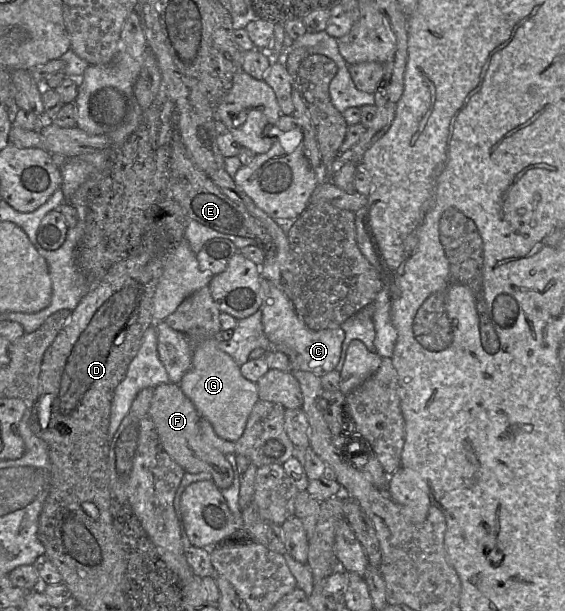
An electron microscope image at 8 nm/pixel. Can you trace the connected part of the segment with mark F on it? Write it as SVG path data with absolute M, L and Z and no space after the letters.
M168 382L154 388L150 416L165 451L185 472L210 473L220 489L232 485L235 473L230 462L225 454L205 441L200 428L201 415L179 384Z

